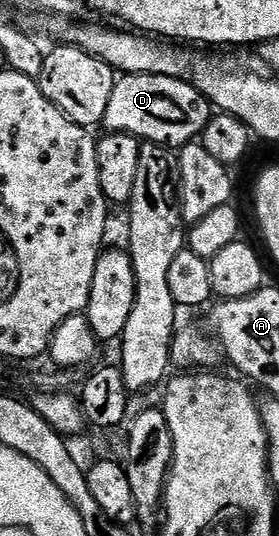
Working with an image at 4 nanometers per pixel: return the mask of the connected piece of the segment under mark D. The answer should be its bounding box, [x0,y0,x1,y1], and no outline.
[102,74,213,148]

